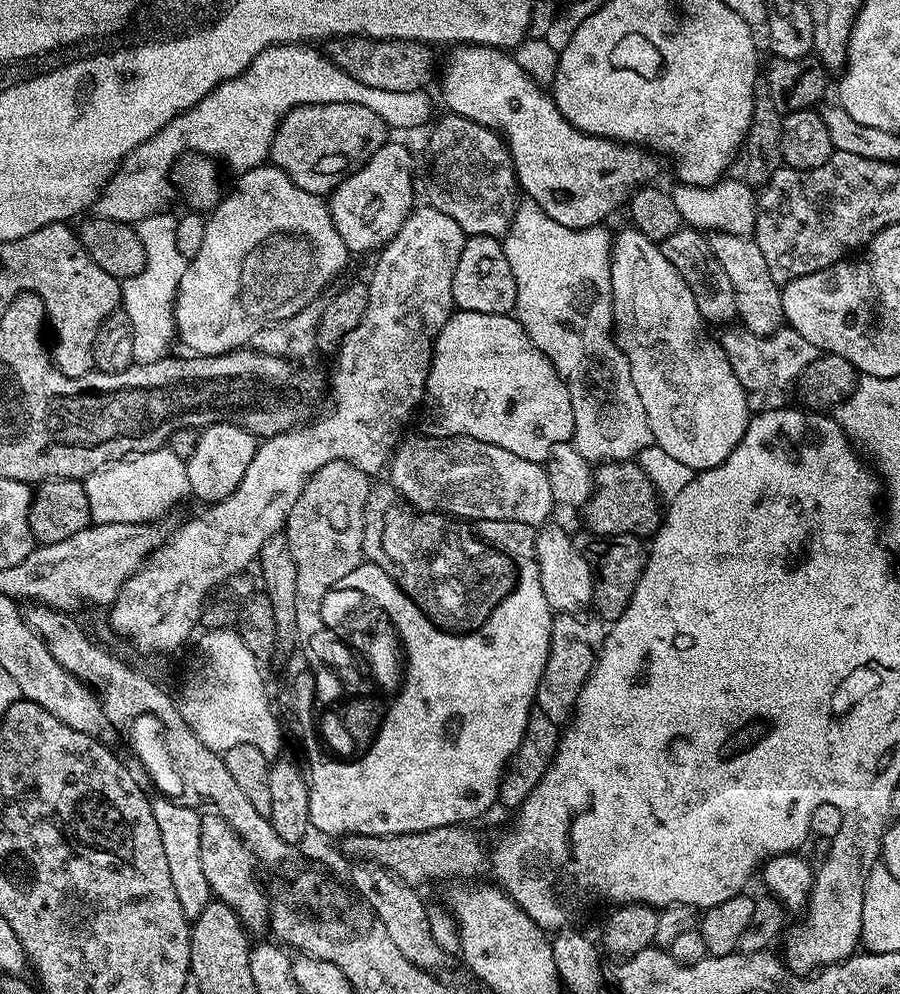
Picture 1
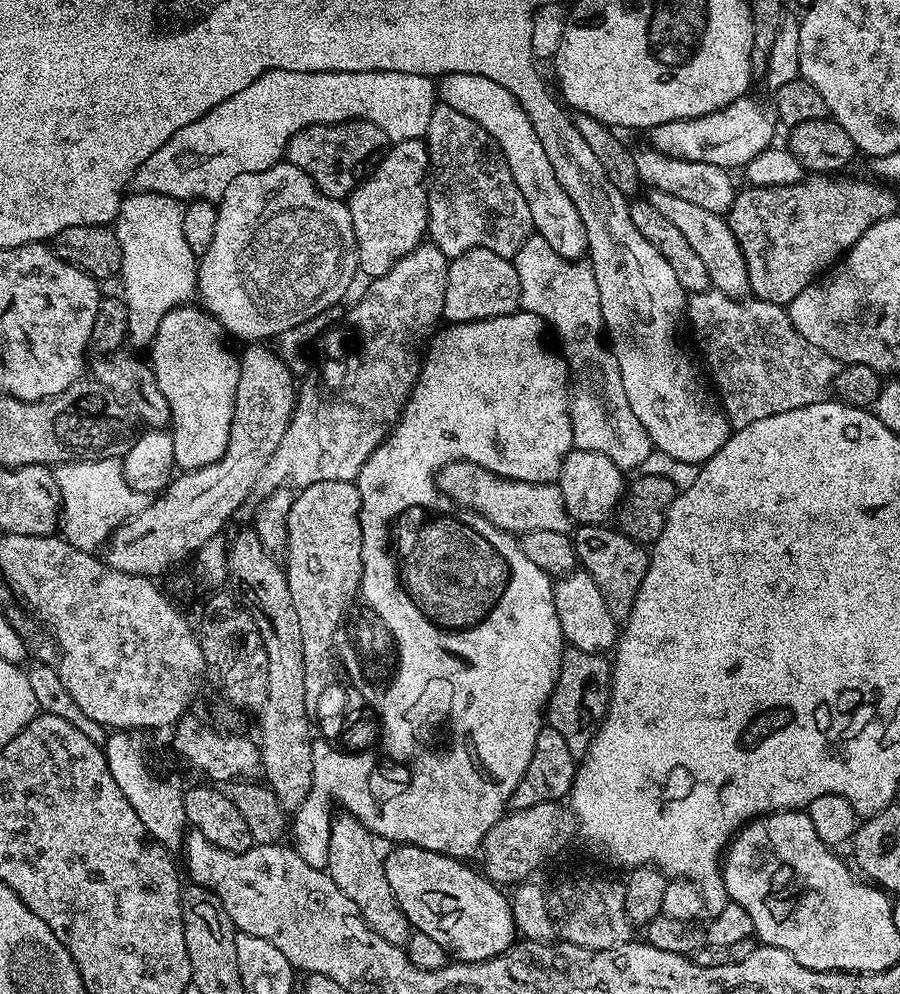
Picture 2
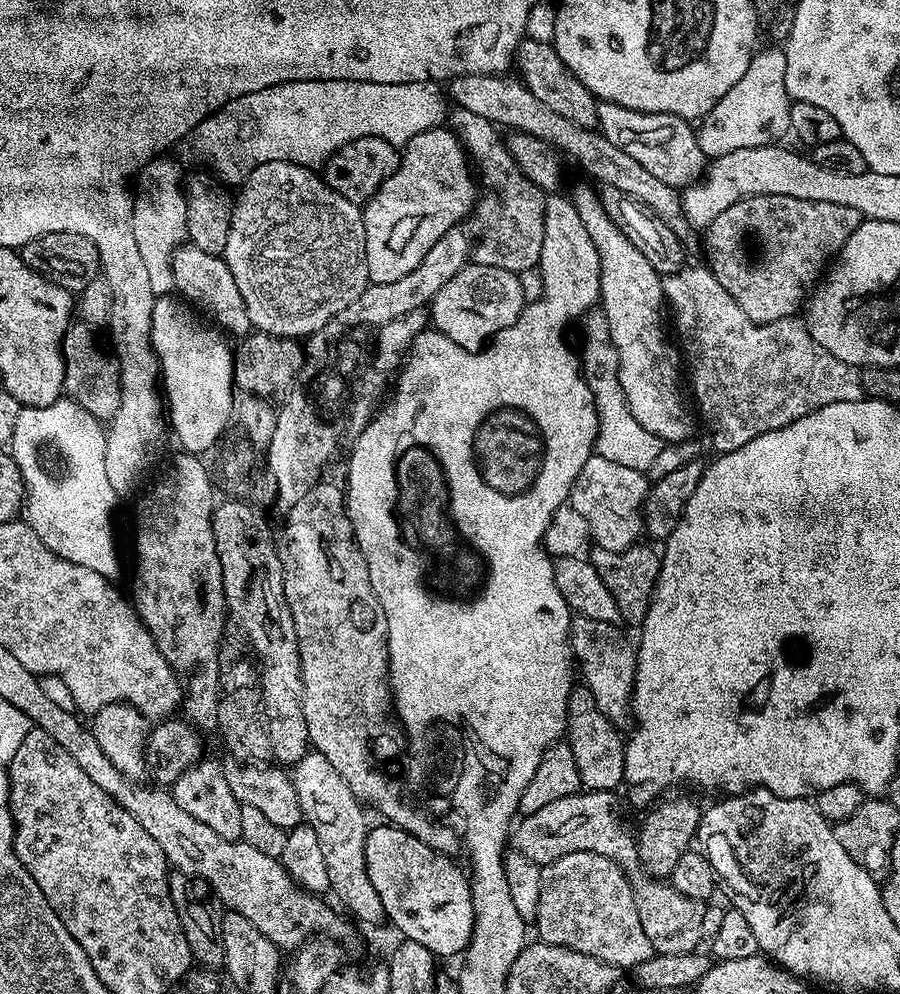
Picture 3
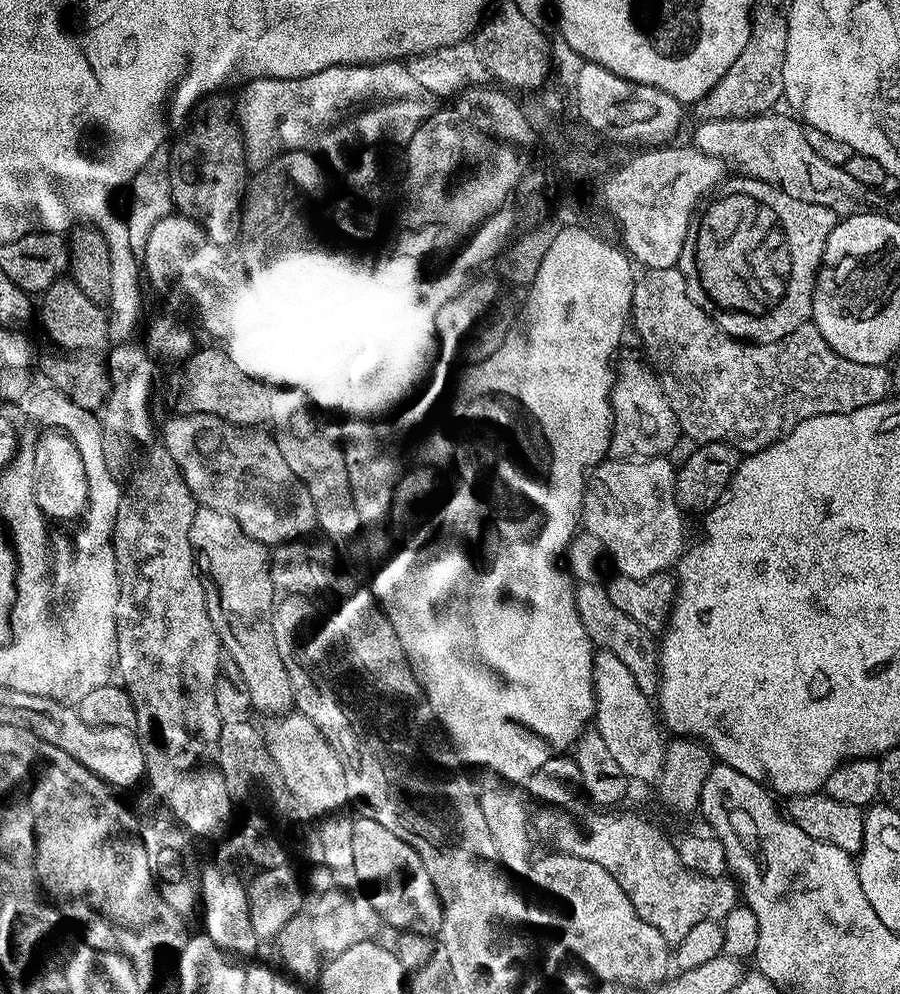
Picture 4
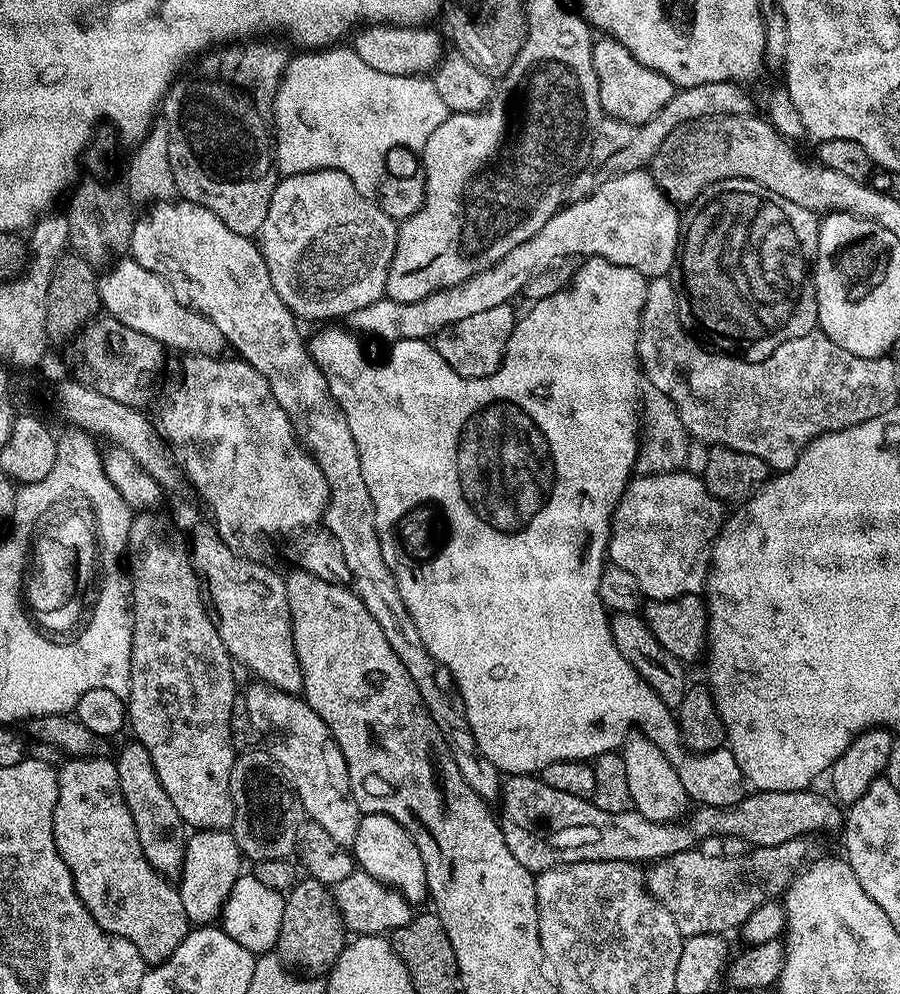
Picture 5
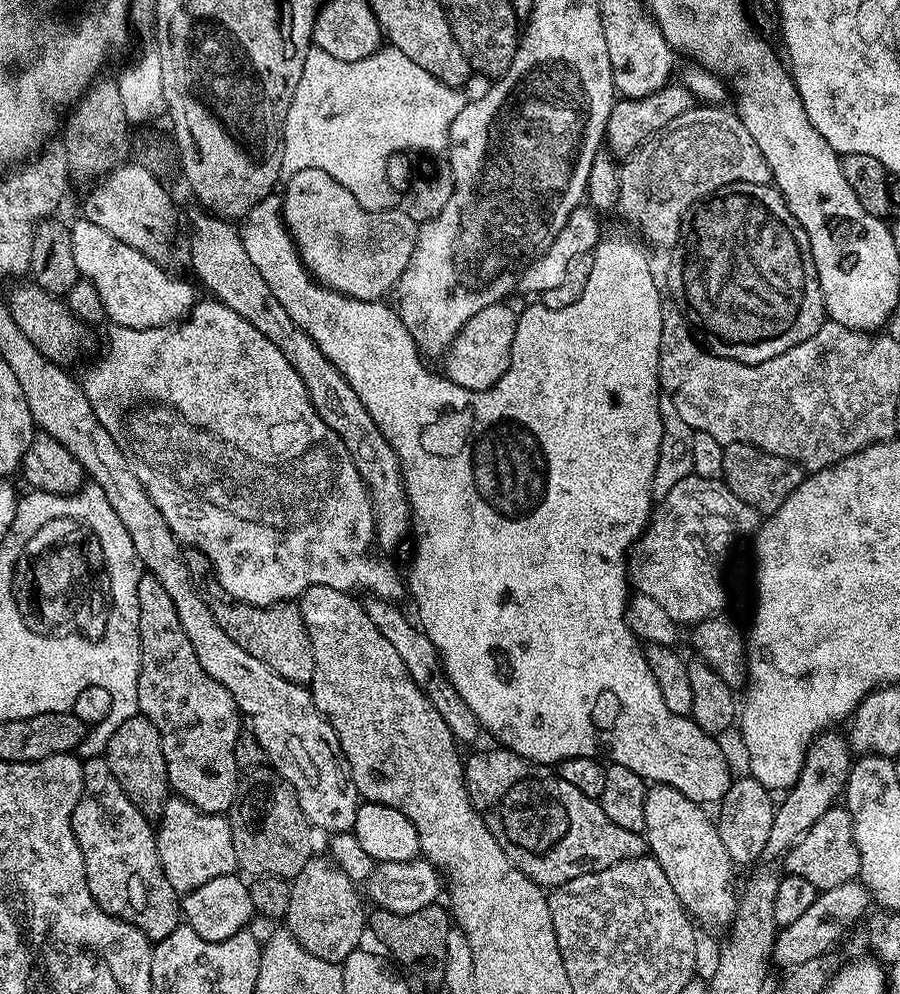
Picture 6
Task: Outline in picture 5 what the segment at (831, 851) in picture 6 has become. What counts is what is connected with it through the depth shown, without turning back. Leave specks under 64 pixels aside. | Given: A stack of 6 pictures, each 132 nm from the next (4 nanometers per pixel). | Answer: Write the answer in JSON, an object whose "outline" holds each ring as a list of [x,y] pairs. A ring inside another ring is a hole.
{"outline":[[[795,836],[790,842],[782,842],[773,848],[753,847],[748,850],[752,852],[745,856],[707,856],[701,850],[693,850],[662,857],[647,865],[648,892],[659,904],[666,906],[666,910],[670,910],[670,918],[674,918],[681,936],[728,934],[731,928],[732,931],[739,929],[746,918],[750,918],[750,914],[762,906],[762,902],[777,899],[788,888],[798,870],[803,869],[817,855],[814,841],[807,836]]]}

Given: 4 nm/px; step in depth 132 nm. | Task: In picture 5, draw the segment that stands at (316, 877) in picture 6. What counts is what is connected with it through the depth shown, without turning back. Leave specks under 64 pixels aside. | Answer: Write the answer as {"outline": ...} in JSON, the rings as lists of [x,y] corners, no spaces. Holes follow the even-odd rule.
{"outline":[[[311,878],[297,879],[284,897],[282,930],[278,930],[275,951],[289,969],[308,978],[320,978],[332,971],[346,943],[344,920],[329,885]]]}

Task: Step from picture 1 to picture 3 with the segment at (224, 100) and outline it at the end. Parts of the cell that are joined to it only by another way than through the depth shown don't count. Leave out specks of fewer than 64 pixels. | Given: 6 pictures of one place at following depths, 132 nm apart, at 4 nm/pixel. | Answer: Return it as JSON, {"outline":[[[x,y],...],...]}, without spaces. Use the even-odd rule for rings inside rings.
{"outline":[[[295,80],[275,84],[266,90],[254,90],[226,102],[226,106],[207,116],[197,126],[195,132],[191,133],[190,141],[193,150],[212,163],[211,171],[228,186],[243,184],[253,170],[266,162],[288,160],[292,164],[316,170],[324,166],[340,148],[363,136],[381,136],[386,142],[403,146],[418,134],[441,127],[446,120],[446,96],[440,93],[440,88],[439,83],[431,80],[397,84],[357,80]],[[388,120],[408,121],[405,124],[391,124]]]}

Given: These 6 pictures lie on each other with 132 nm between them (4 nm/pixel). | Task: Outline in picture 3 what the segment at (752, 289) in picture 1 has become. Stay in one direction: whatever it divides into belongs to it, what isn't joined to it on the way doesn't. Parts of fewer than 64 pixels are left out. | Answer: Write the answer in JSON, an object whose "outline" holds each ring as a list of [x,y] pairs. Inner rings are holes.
{"outline":[[[515,75],[457,76],[451,81],[450,88],[452,88],[450,100],[455,107],[480,114],[501,129],[530,134],[534,138],[551,144],[557,152],[573,156],[594,179],[600,180],[601,185],[614,186],[614,190],[618,190],[623,196],[637,200],[641,208],[651,212],[657,220],[661,220],[675,236],[687,237],[690,225],[684,216],[682,196],[677,189],[671,188],[666,182],[658,182],[658,178],[654,178],[650,170],[638,166],[638,161],[630,158],[630,154],[618,150],[618,146],[614,146],[614,142],[607,140],[603,132],[578,126],[562,118],[562,114],[550,110],[546,102],[538,102],[538,98],[534,98],[532,91]]]}

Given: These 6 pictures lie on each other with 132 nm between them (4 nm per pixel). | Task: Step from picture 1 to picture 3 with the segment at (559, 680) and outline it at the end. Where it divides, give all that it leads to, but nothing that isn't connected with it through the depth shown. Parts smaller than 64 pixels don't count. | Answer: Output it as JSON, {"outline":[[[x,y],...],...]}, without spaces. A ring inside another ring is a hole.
{"outline":[[[583,686],[573,687],[570,698],[568,699],[568,726],[566,729],[566,742],[570,746],[570,750],[574,750],[574,762],[578,765],[578,774],[580,775],[580,783],[587,791],[590,792],[610,792],[619,789],[624,784],[624,746],[625,737],[619,736],[617,725],[610,722],[610,718],[606,718],[606,714],[602,714],[602,710],[598,710],[598,702],[594,702],[594,694],[590,694],[590,690]]]}

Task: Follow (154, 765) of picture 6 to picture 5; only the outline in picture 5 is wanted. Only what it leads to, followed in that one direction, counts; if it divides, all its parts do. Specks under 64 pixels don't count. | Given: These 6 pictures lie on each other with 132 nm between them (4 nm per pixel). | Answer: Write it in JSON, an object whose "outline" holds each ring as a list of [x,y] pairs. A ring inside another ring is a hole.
{"outline":[[[131,742],[114,756],[118,770],[118,782],[122,786],[122,798],[134,818],[138,830],[138,842],[142,842],[142,854],[152,863],[152,869],[165,878],[179,877],[184,869],[184,851],[188,845],[186,825],[182,814],[170,802],[170,794],[162,787],[158,770],[150,758],[150,750],[139,742]]]}

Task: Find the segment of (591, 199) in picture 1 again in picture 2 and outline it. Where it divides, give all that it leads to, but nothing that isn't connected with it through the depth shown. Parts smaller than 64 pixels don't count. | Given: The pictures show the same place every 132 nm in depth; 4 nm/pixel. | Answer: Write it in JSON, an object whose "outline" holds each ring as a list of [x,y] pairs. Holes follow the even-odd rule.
{"outline":[[[449,72],[447,76],[439,77],[438,96],[443,103],[480,123],[500,144],[514,182],[530,206],[535,231],[542,238],[551,240],[554,250],[562,258],[579,261],[588,251],[586,226],[582,224],[578,206],[574,206],[570,194],[562,190],[562,182],[558,182],[554,176],[554,166],[550,166],[550,158],[542,148],[542,142],[524,105],[510,90],[506,90],[506,86],[490,82],[490,78],[482,74]],[[748,94],[740,96],[734,102],[727,104],[725,108],[721,108],[720,111],[711,112],[698,118],[662,122],[658,126],[647,129],[647,143],[651,147],[657,148],[662,154],[674,158],[682,158],[690,162],[710,162],[710,166],[722,166],[729,170],[743,169],[758,154],[762,154],[767,148],[773,147],[772,135],[775,134],[776,128],[778,129],[773,113],[769,109],[768,113],[758,101],[751,100],[750,97],[751,95]]]}

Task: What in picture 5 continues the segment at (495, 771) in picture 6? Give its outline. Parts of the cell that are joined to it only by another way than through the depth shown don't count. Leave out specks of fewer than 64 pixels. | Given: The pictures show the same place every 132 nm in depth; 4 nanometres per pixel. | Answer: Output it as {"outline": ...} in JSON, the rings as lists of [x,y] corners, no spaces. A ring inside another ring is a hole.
{"outline":[[[529,774],[526,776],[509,775],[503,781],[500,789],[500,798],[498,801],[498,819],[500,821],[500,829],[506,838],[506,846],[510,846],[510,854],[514,854],[514,858],[518,858],[518,862],[522,862],[522,866],[526,866],[529,872],[539,874],[558,868],[561,864],[577,864],[578,862],[586,862],[587,860],[626,860],[629,862],[655,862],[662,857],[673,856],[679,852],[690,852],[697,847],[699,840],[708,840],[711,836],[737,836],[740,840],[749,840],[749,845],[757,848],[773,848],[782,842],[790,842],[795,836],[811,837],[812,832],[836,832],[841,831],[842,825],[845,823],[845,813],[842,811],[841,805],[837,803],[831,795],[816,792],[817,790],[770,790],[769,792],[753,791],[751,794],[745,794],[740,801],[729,808],[715,808],[709,804],[701,804],[693,807],[679,822],[669,822],[667,824],[659,824],[650,818],[646,818],[640,812],[629,810],[627,812],[607,812],[602,810],[597,804],[593,804],[591,800],[583,800],[582,798],[574,798],[574,794],[566,794],[563,790],[553,790],[551,786],[546,786],[546,782],[540,780],[539,775]]]}

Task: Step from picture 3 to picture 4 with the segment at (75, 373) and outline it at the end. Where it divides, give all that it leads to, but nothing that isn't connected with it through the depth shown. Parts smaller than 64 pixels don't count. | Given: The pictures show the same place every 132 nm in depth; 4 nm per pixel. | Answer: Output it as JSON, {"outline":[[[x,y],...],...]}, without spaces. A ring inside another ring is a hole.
{"outline":[[[70,278],[56,280],[42,294],[41,300],[45,340],[38,354],[38,364],[40,360],[45,379],[76,406],[99,411],[112,391],[106,363],[107,311],[92,302]]]}

